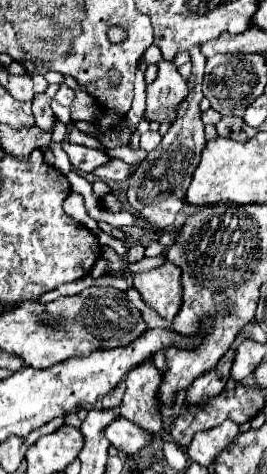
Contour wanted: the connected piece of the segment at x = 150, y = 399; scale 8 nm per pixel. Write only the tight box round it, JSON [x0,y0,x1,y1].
[121,361,161,433]

